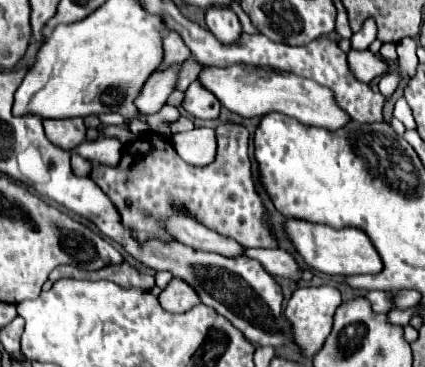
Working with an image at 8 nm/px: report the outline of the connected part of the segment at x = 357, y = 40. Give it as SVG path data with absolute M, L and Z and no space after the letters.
M367 21L359 33L353 33L351 49L363 51L363 49L369 47L371 41L375 41L375 21Z

